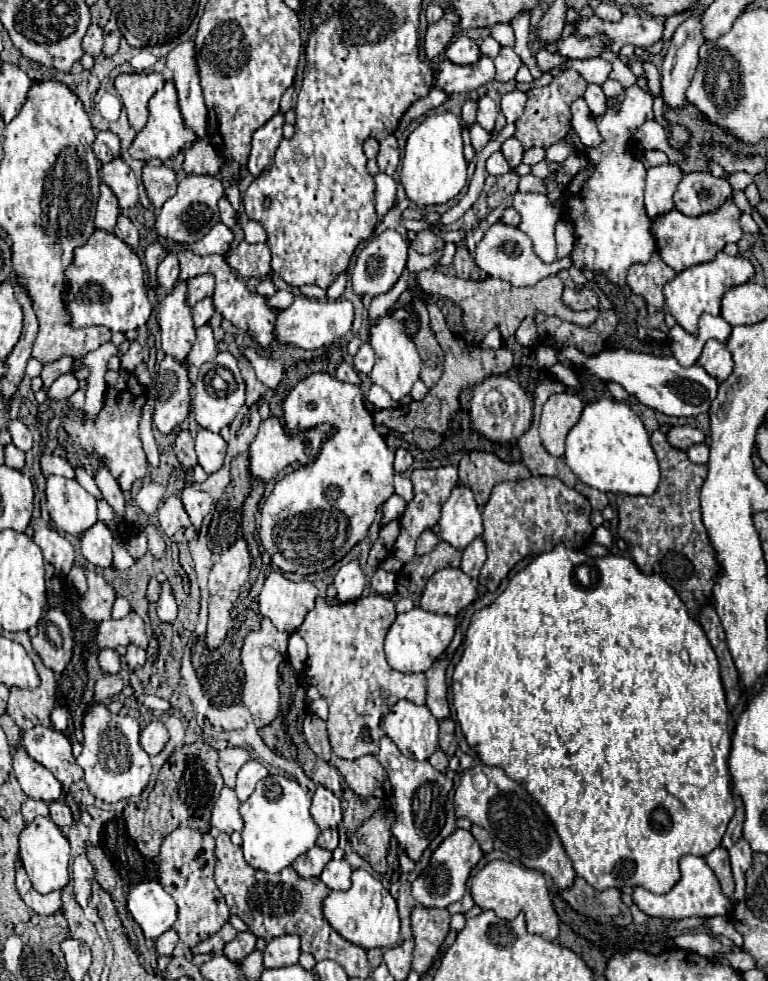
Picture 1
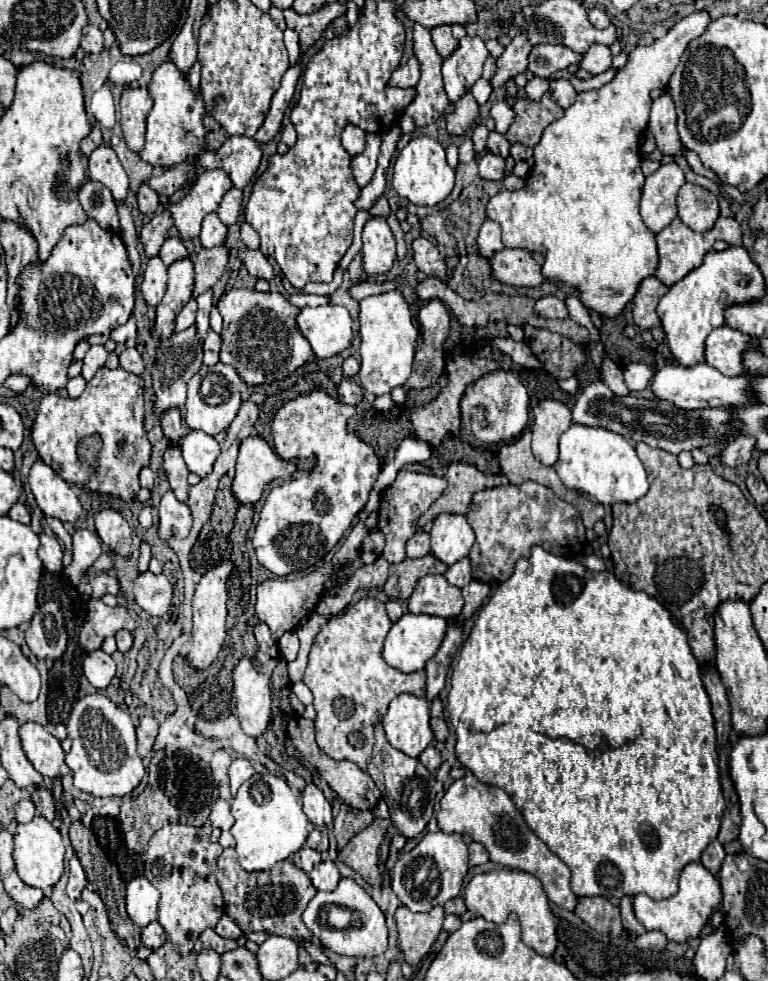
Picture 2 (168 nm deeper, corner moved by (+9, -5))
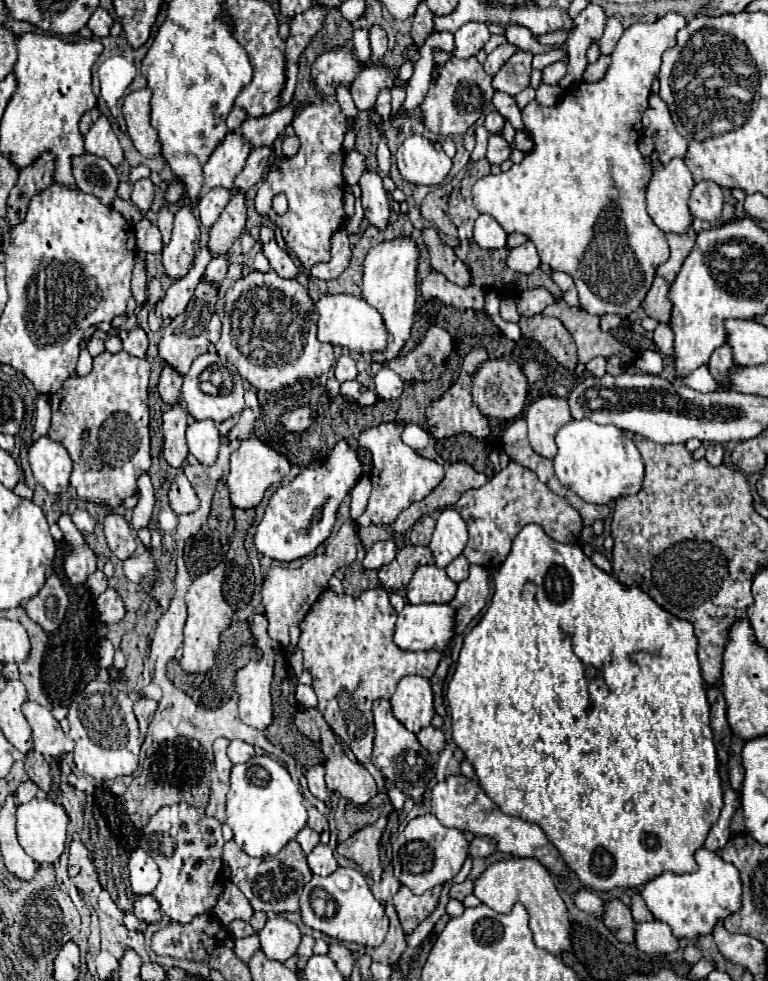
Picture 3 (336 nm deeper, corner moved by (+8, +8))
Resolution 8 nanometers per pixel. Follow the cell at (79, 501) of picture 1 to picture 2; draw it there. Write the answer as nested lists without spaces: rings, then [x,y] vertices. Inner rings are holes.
[[[40,459],[30,469],[30,489],[46,517],[54,517],[72,525],[80,519],[80,499],[70,489],[70,485]]]

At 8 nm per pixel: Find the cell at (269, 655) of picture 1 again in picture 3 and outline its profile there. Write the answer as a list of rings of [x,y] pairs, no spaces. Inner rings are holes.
[[[255,614],[253,616],[253,624],[251,624],[251,632],[255,636],[255,644],[257,648],[263,652],[263,658],[259,662],[247,662],[247,666],[243,666],[237,672],[237,680],[235,680],[235,688],[239,694],[239,718],[247,724],[253,726],[257,730],[265,730],[273,721],[273,707],[271,698],[271,684],[273,682],[273,668],[275,668],[275,656],[281,650],[277,642],[273,642],[267,634],[267,618],[263,614]]]

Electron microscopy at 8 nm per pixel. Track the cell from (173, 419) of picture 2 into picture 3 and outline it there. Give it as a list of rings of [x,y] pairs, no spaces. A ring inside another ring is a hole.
[[[163,364],[157,390],[159,390],[159,394],[161,394],[165,404],[175,404],[179,400],[179,396],[181,396],[181,382],[183,382],[183,376],[173,366]]]

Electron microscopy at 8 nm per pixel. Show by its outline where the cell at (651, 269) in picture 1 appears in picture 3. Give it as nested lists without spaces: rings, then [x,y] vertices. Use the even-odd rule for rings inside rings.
[[[655,276],[655,282],[643,302],[645,314],[661,324],[669,324],[671,320],[671,300],[667,294],[669,294],[669,284],[661,276]]]

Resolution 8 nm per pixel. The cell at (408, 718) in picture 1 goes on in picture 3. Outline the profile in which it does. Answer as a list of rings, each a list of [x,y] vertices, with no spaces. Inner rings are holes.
[[[405,676],[391,698],[395,718],[413,734],[431,724],[435,716],[431,684],[423,676]]]

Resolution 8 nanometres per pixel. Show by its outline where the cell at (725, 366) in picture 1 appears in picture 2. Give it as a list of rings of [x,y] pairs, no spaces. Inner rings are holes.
[[[722,325],[714,329],[708,339],[706,339],[706,349],[704,349],[704,361],[724,373],[726,377],[738,377],[742,375],[742,353],[746,349],[750,337],[744,333]]]

